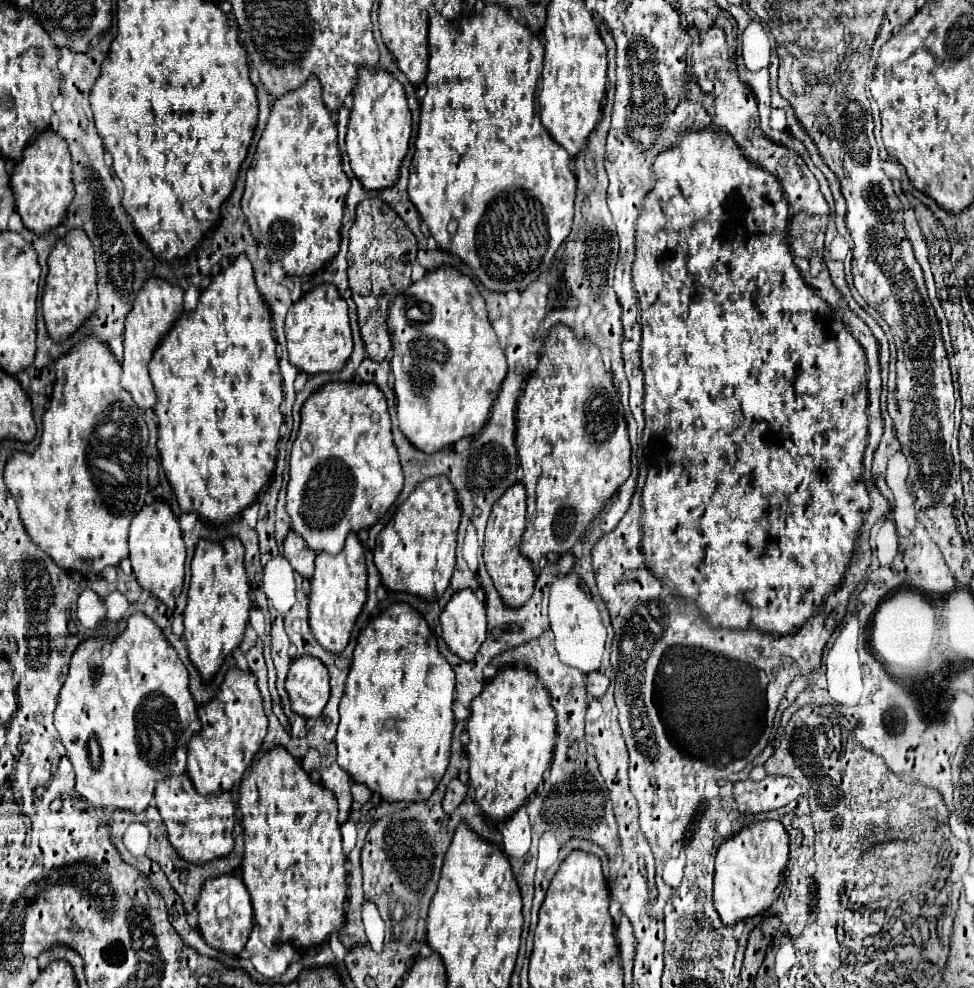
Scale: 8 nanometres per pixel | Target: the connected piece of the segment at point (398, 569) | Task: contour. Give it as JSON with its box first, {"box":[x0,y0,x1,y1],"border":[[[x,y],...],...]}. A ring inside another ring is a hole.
{"box":[374,477,460,601],"border":[[[446,477],[420,483],[414,493],[396,509],[396,515],[376,539],[374,563],[384,587],[390,591],[418,595],[426,601],[436,601],[442,597],[456,567],[454,551],[460,515],[456,491],[450,487]]]}

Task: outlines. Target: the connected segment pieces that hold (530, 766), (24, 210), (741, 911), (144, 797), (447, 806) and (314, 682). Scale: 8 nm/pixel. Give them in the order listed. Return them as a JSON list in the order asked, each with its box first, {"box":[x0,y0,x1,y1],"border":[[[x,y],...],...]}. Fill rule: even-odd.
[{"box":[466,667,556,823],"border":[[[502,667],[494,679],[486,683],[482,693],[470,705],[468,719],[468,745],[466,755],[470,761],[470,783],[474,787],[474,801],[480,805],[482,813],[494,823],[502,823],[520,809],[528,797],[536,791],[542,781],[544,771],[552,763],[554,737],[556,737],[556,713],[550,705],[550,697],[538,677],[526,667]]]},{"box":[12,131,74,235],"border":[[[44,131],[36,143],[32,143],[20,163],[16,163],[12,173],[12,189],[16,195],[16,211],[22,217],[26,229],[36,235],[44,235],[46,231],[58,227],[66,217],[66,211],[74,199],[74,183],[72,183],[72,159],[66,147],[66,141],[54,133]]]},{"box":[714,821,788,925],"border":[[[756,821],[724,841],[716,853],[714,907],[724,925],[746,921],[778,899],[778,887],[788,865],[788,835],[780,821]]]},{"box":[54,613,200,813],"border":[[[134,613],[128,619],[126,631],[114,641],[86,639],[76,647],[60,691],[54,725],[74,765],[80,797],[94,807],[132,813],[142,813],[152,805],[154,785],[160,775],[186,773],[188,743],[200,731],[196,705],[188,691],[188,671],[158,625],[144,613]]]},{"box":[442,779,468,813],"border":[[[452,779],[448,789],[446,789],[446,795],[444,795],[444,801],[442,801],[442,807],[446,813],[452,813],[466,797],[466,791],[468,787],[460,781],[460,779]]]},{"box":[286,655,330,717],"border":[[[310,655],[294,659],[286,677],[286,691],[296,715],[318,717],[330,697],[330,679],[324,663]]]}]

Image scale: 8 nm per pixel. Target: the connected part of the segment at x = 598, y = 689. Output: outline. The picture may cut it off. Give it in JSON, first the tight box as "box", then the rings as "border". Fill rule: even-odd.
{"box":[586,671,610,699],"border":[[[594,671],[594,673],[588,673],[586,675],[586,689],[596,699],[606,693],[608,685],[610,685],[610,681],[608,681],[608,677],[602,671]]]}

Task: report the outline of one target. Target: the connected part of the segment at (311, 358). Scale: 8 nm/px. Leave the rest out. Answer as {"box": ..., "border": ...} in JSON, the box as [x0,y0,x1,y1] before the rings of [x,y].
{"box":[286,285,354,375],"border":[[[320,285],[294,303],[286,315],[286,341],[290,363],[308,375],[340,371],[352,355],[354,341],[348,319],[348,305],[334,285]]]}

